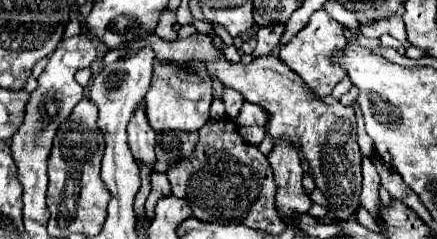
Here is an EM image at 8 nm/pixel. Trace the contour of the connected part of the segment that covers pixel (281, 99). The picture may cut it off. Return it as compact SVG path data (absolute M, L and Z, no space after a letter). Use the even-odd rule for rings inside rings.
M196 33L186 39L176 39L172 43L162 41L158 35L148 35L142 41L132 43L128 55L136 53L136 49L142 49L144 45L152 45L158 61L170 61L176 65L188 65L192 59L204 61L208 65L210 77L218 77L226 87L236 89L244 95L246 101L260 105L268 113L266 131L272 139L290 139L292 143L300 145L300 153L304 155L302 167L304 173L310 173L316 187L326 197L326 221L348 221L356 217L356 211L360 207L360 189L362 189L362 167L360 167L360 149L356 143L356 117L350 107L344 107L342 103L328 103L316 97L304 85L304 81L292 73L278 57L264 55L260 59L254 59L250 65L242 63L228 63L220 57L220 49L212 45L212 39L208 35Z

